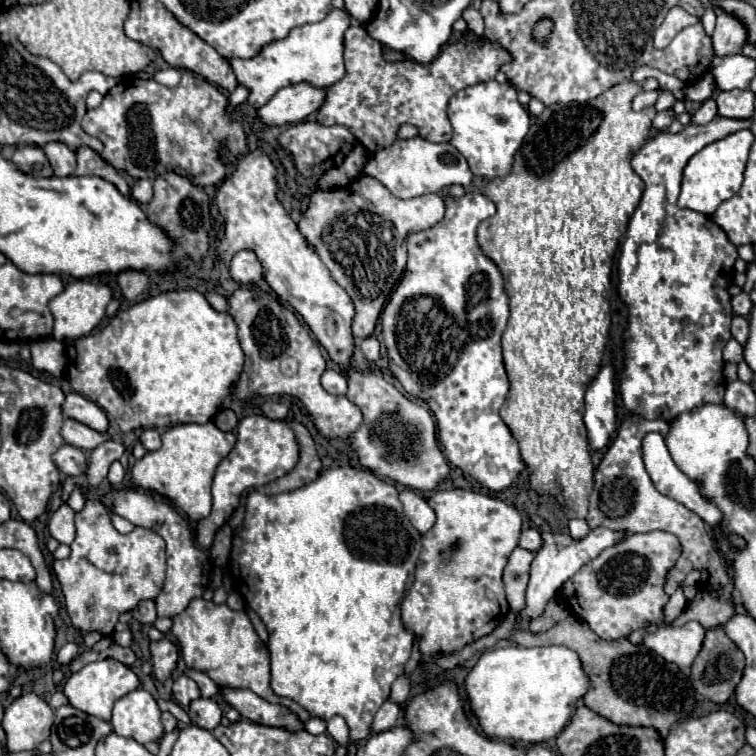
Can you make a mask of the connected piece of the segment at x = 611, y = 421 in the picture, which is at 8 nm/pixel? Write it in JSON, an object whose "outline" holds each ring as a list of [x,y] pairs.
{"outline":[[[604,364],[600,374],[586,390],[584,424],[588,430],[588,442],[592,450],[608,446],[610,436],[616,432],[616,406],[614,406],[614,366]]]}

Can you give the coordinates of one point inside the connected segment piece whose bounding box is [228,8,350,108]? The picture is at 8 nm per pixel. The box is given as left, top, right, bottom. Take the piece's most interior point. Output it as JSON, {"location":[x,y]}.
{"location":[312,53]}

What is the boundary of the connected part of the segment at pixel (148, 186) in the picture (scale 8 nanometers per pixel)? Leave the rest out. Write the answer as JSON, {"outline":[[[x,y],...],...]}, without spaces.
{"outline":[[[136,180],[136,184],[132,186],[132,198],[138,204],[148,204],[152,198],[152,182],[150,180]]]}

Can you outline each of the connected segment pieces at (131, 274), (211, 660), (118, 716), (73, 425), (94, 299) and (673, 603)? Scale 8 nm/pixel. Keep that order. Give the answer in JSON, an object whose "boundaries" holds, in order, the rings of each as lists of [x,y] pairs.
{"boundaries":[[[[122,270],[118,274],[118,284],[122,288],[122,294],[128,302],[134,302],[138,294],[148,286],[148,274],[140,270]]],[[[194,598],[182,614],[174,616],[172,632],[180,644],[180,652],[182,652],[186,666],[208,674],[220,688],[248,688],[268,702],[288,706],[302,720],[312,718],[310,712],[304,710],[294,700],[276,696],[272,692],[268,648],[258,638],[252,622],[244,610],[236,612],[236,610],[230,610],[226,604],[214,604],[204,598]]],[[[136,688],[114,704],[110,722],[114,732],[146,744],[164,736],[160,714],[162,712],[154,696],[142,688]]],[[[72,418],[64,420],[60,434],[68,444],[72,444],[76,448],[84,448],[84,450],[94,450],[98,444],[102,444],[108,438],[106,434],[98,434],[96,430],[88,428],[86,424],[82,424],[78,420],[72,420]]],[[[91,278],[75,279],[66,286],[62,294],[58,294],[50,302],[50,310],[54,314],[54,332],[52,338],[58,342],[76,340],[80,336],[90,334],[106,316],[106,306],[112,300],[112,290],[106,284],[96,283]]],[[[680,584],[678,590],[670,596],[670,602],[666,604],[666,620],[664,620],[664,622],[670,622],[670,620],[674,620],[676,616],[680,616],[680,612],[684,610],[684,604],[686,604],[686,598],[684,598],[682,584]]]]}

